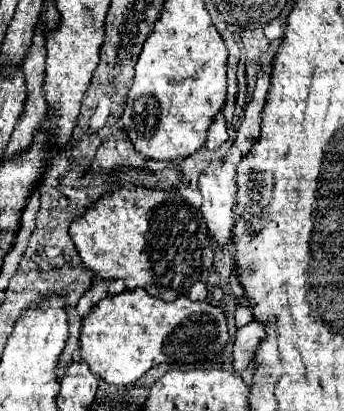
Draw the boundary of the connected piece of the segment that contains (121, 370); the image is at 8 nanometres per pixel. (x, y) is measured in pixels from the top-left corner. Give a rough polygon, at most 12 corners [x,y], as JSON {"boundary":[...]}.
{"boundary":[[137,288],[83,318],[81,358],[125,386],[221,356],[227,318]]}

